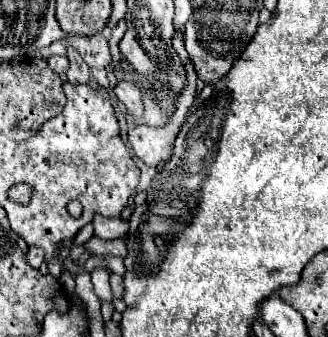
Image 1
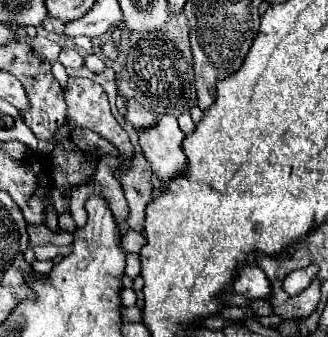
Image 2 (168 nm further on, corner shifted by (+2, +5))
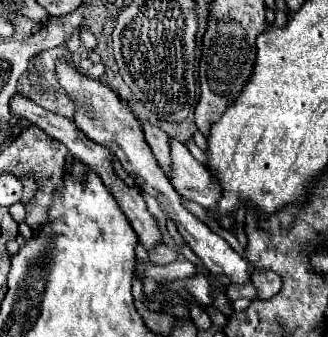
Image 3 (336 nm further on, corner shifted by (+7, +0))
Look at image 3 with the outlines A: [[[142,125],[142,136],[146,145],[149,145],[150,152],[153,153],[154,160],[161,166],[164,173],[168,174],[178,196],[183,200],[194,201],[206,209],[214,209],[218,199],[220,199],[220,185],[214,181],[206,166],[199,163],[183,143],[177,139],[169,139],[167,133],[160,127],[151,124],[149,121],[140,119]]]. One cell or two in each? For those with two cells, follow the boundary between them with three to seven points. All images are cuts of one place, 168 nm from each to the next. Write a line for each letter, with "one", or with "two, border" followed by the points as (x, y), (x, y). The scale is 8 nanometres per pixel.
A: two, border (170, 139), (168, 141), (168, 173)

